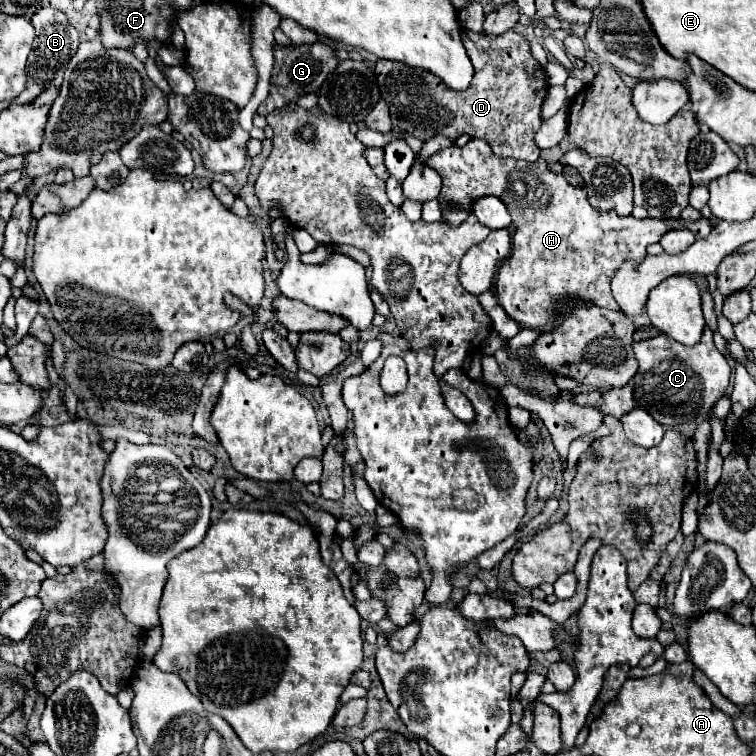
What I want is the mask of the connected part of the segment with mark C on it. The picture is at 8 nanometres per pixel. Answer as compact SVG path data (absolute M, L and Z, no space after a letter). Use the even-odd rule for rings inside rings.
M709 327L705 329L701 343L693 347L681 345L667 335L657 335L653 339L633 343L633 353L639 363L639 371L631 379L635 403L651 413L661 425L679 425L695 419L699 411L705 415L729 387L731 369L715 347Z

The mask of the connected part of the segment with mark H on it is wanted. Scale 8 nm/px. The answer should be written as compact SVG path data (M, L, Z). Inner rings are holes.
M471 139L463 147L443 149L427 159L443 177L441 207L443 219L449 225L461 223L471 215L471 203L485 195L499 197L513 219L513 251L497 273L497 299L501 307L519 325L543 331L561 319L561 311L573 307L577 299L621 311L611 295L611 279L619 265L627 259L641 263L645 249L657 243L667 229L683 227L681 219L635 219L619 217L615 213L599 215L591 209L581 187L573 187L563 175L547 169L543 159L535 163L515 161L511 157L495 157L491 147L483 139ZM447 201L459 203L459 209L451 209Z

